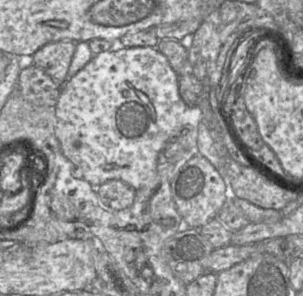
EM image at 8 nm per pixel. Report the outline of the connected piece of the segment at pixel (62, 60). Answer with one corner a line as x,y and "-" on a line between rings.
56,41
40,47
33,55
33,65
42,69
53,82
62,86
75,52
76,43
72,41

